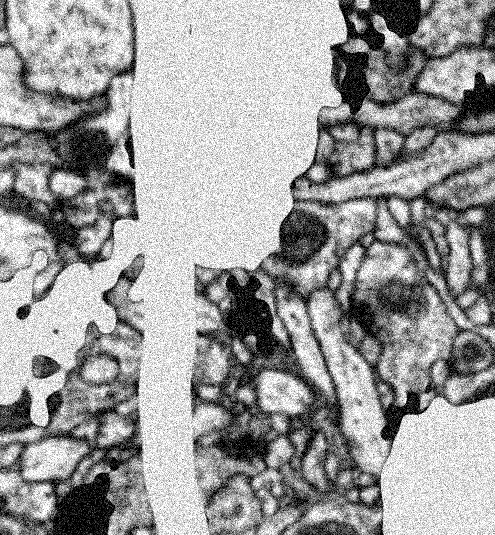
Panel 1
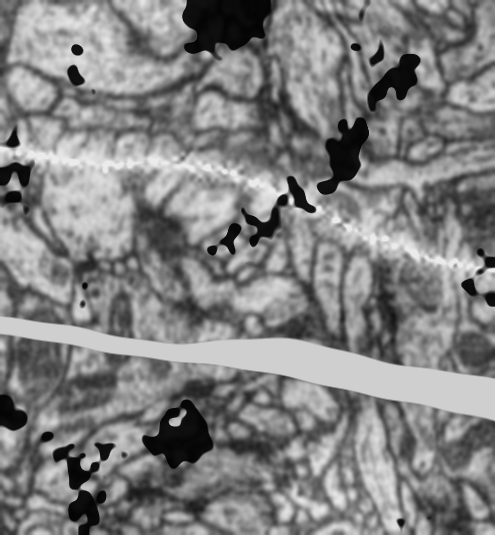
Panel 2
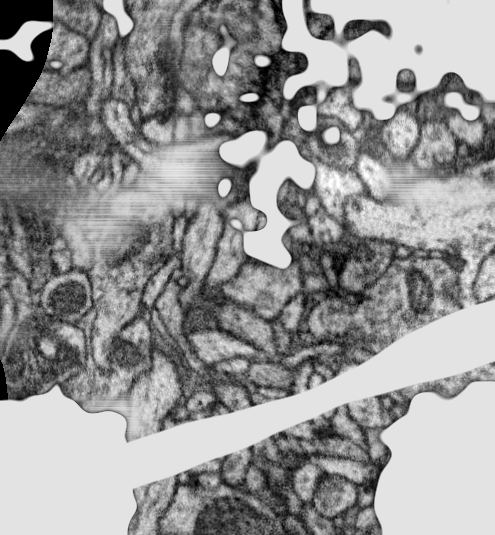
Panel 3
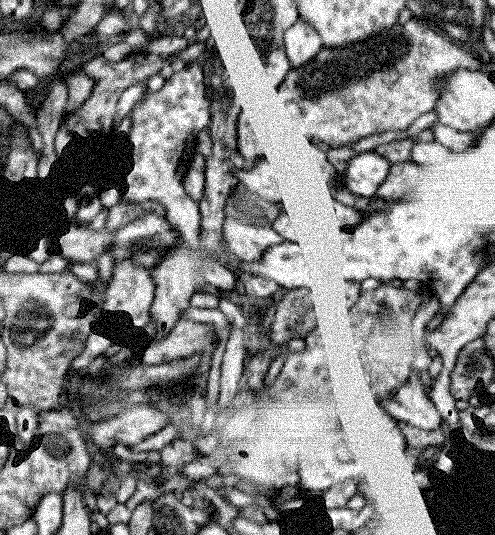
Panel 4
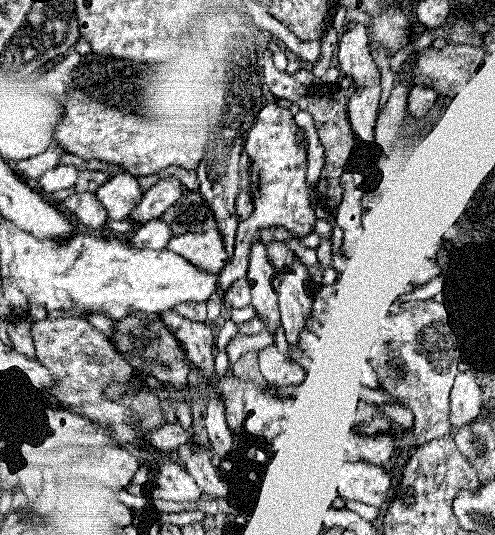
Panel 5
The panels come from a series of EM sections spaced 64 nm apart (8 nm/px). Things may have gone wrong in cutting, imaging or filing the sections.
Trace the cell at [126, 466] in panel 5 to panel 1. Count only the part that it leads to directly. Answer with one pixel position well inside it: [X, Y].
[53, 460]

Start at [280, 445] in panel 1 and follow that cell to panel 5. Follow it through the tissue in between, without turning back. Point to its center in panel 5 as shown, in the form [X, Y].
[198, 464]

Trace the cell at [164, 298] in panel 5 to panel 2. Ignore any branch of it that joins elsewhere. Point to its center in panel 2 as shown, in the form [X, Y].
[89, 218]

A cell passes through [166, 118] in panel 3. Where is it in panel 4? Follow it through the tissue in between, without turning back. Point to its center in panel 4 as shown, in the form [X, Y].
[89, 207]

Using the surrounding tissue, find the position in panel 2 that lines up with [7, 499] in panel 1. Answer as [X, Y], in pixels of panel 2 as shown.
[45, 499]

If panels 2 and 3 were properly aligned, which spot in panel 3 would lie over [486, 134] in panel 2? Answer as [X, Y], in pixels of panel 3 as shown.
[54, 100]

